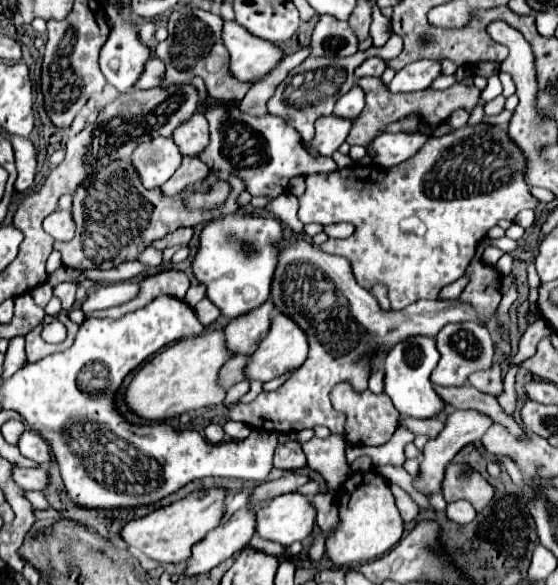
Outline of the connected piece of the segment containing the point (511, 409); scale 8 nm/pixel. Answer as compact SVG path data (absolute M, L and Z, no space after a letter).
M511 363L511 367L509 367L509 371L507 371L507 375L505 375L505 391L503 391L503 395L497 399L499 401L499 405L501 405L501 409L509 415L509 417L513 417L513 413L517 411L517 391L515 391L515 371L517 369L517 365L515 363Z

